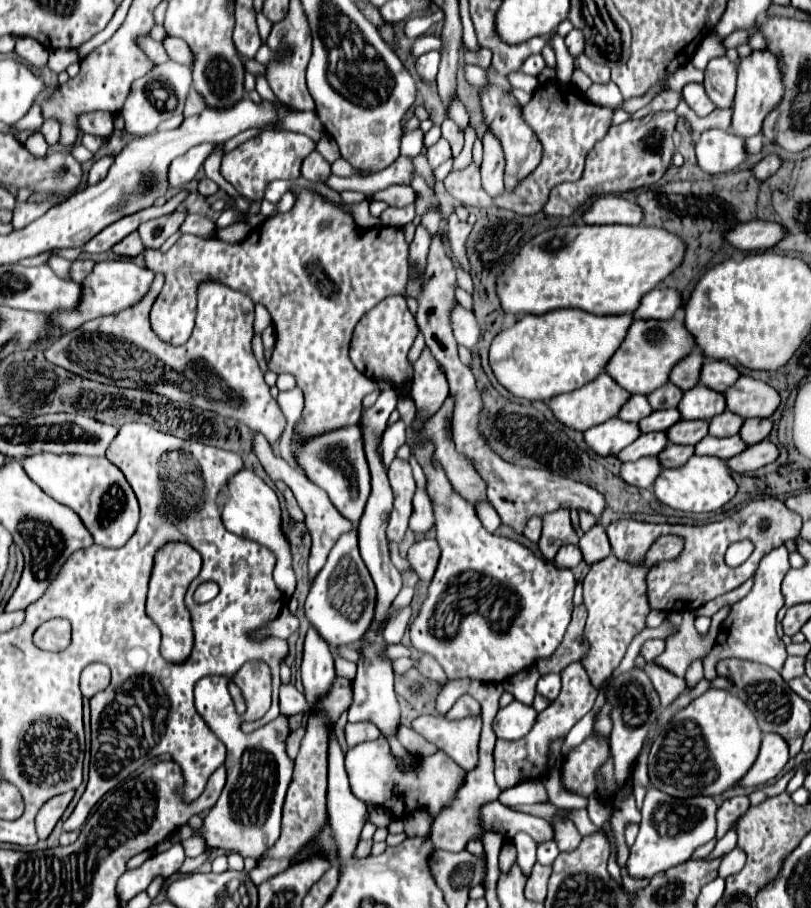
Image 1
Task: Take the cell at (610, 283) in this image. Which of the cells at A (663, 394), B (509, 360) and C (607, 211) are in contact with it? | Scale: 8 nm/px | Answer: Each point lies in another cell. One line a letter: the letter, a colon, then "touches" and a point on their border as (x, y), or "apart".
A: apart
B: touches (574, 308)
C: touches (612, 223)

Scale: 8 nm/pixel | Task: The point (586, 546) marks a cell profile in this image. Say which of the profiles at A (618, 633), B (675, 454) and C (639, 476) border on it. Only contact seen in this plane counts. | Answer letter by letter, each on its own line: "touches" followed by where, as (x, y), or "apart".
A: touches (600, 559)
B: apart
C: apart

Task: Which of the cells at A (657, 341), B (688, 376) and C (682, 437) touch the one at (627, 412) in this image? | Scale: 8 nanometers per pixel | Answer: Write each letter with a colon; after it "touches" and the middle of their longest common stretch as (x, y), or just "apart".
A: touches (639, 393)
B: apart
C: apart

